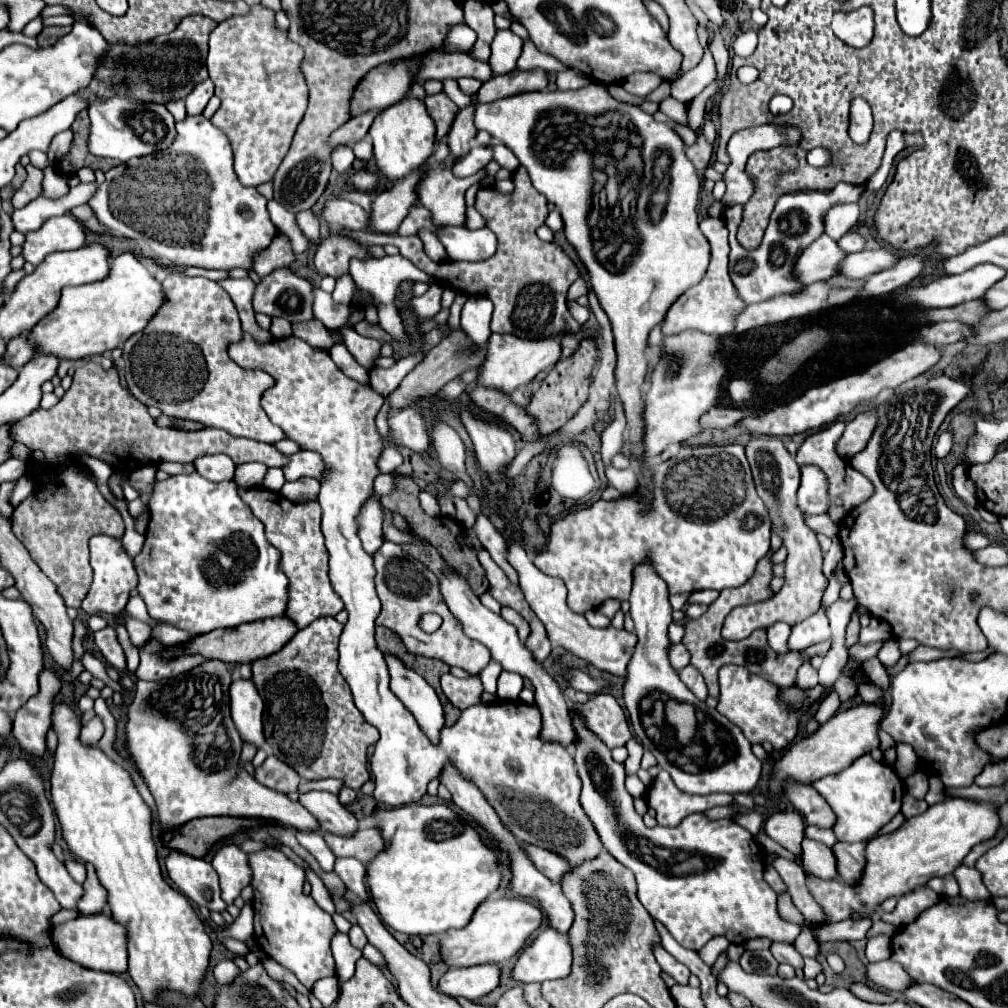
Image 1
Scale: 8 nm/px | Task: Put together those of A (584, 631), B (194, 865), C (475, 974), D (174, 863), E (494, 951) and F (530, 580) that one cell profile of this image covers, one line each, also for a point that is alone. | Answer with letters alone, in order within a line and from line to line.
A F
B D
C
E

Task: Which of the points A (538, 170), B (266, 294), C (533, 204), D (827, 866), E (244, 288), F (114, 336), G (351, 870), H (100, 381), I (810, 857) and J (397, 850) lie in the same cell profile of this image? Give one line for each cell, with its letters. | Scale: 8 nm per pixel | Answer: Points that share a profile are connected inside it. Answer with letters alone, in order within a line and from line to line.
A
B
C
D I
E
F
G
H
J

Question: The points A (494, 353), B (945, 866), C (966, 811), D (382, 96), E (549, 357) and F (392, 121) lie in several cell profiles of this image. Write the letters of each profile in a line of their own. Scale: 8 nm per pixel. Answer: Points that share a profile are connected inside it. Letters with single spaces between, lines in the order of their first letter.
A E
B C
D
F

